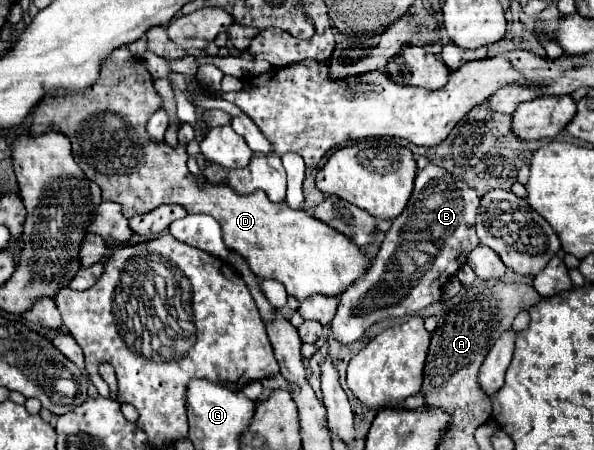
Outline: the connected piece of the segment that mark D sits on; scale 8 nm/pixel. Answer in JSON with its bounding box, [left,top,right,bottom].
[32,60,368,300]

